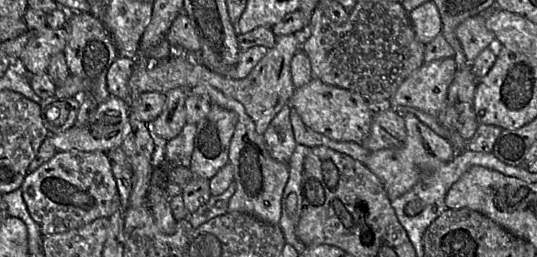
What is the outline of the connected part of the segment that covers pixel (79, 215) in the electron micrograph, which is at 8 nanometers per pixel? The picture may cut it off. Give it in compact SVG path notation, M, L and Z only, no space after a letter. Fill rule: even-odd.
M57 151L52 159L28 173L20 190L42 234L74 230L118 211L120 196L111 167L110 159L103 152Z

